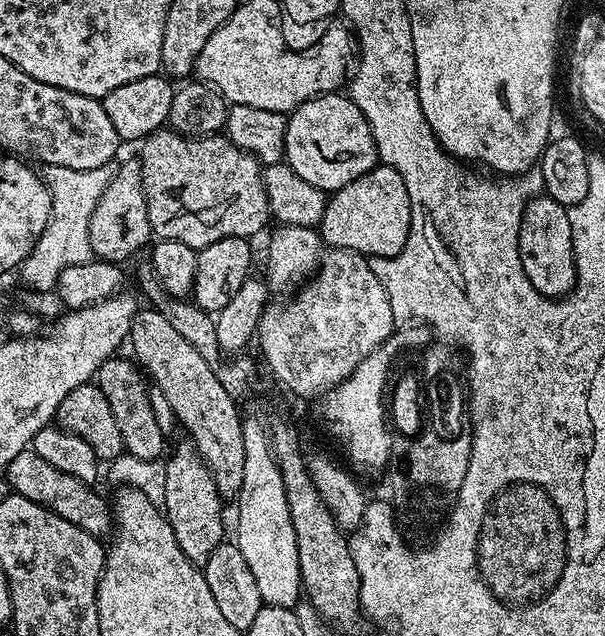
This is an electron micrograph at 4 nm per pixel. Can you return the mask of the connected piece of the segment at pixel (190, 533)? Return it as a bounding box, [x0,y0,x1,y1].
[162,440,225,564]

